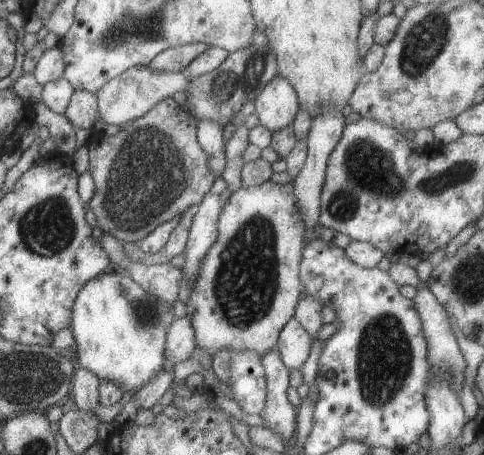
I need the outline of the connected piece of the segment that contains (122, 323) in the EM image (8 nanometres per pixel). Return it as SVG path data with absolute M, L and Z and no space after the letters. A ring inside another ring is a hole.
M96 275L81 287L71 308L76 365L93 372L100 381L118 385L123 392L136 392L163 370L166 329L177 316L177 306L147 293L131 277Z

